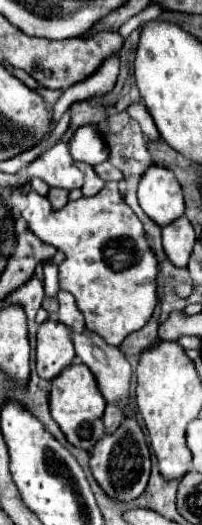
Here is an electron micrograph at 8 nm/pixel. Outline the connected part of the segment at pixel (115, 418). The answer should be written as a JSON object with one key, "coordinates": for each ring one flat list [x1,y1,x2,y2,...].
{"coordinates":[[107,404,107,408,105,408,105,416,103,416,105,434,113,434,113,432,119,428,121,422,123,422,123,414,121,414,121,410,119,410,117,406,113,406,113,404]]}

